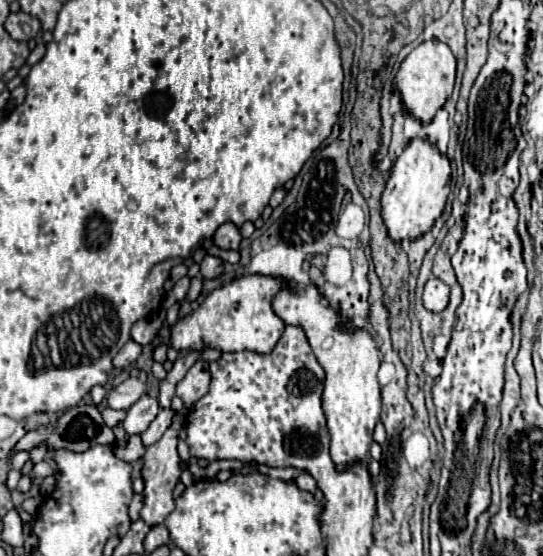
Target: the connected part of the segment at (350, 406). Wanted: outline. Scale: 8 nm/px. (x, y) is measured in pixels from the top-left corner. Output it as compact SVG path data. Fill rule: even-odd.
M287 283L273 299L275 313L287 325L299 325L311 343L311 349L325 369L325 389L323 389L323 411L327 417L327 427L331 433L331 459L337 471L345 471L355 463L363 463L373 443L373 427L381 413L381 393L377 381L377 369L381 365L379 349L365 329L347 331L339 325L337 313L321 303L321 293L315 285L299 289L295 283Z

